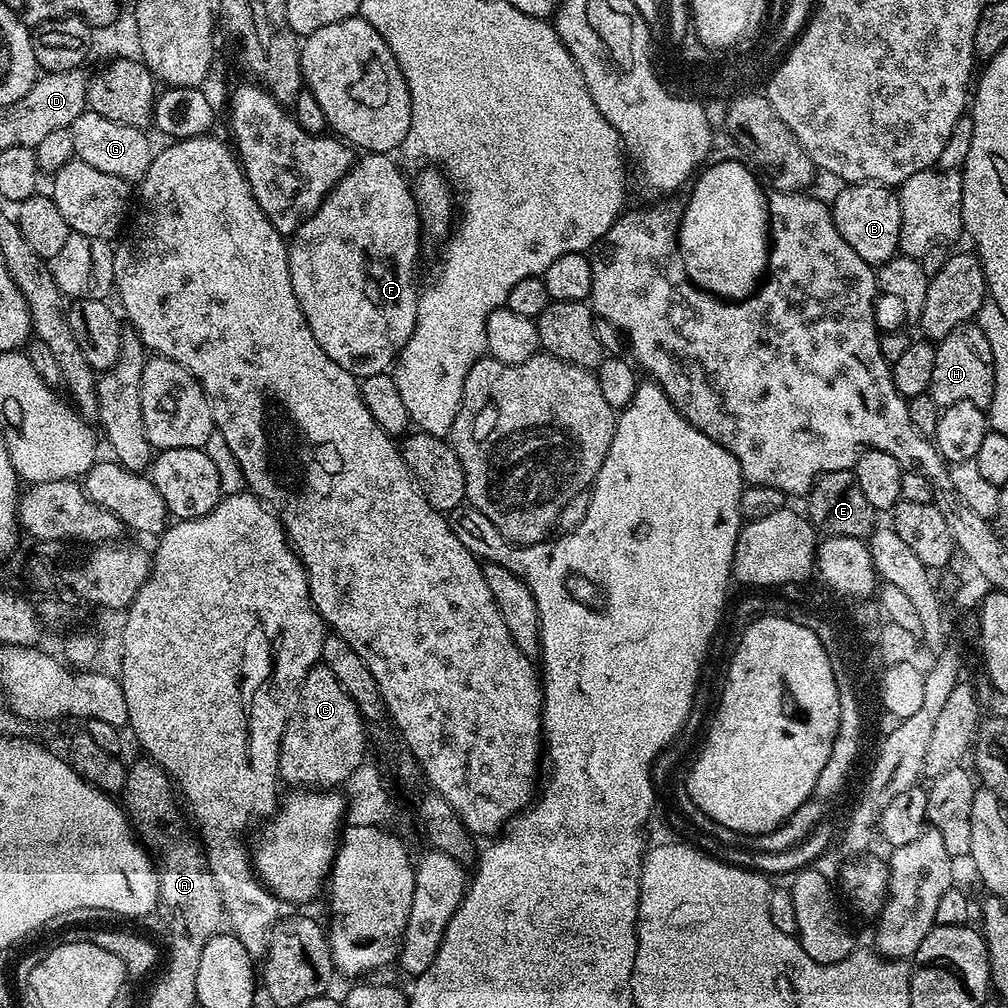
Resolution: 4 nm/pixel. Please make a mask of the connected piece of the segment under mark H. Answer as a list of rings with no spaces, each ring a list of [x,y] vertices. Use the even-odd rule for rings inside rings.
[[[969,322],[950,330],[946,338],[936,344],[936,357],[934,358],[934,378],[930,382],[927,393],[934,398],[934,402],[941,409],[954,402],[974,402],[979,408],[987,409],[994,398],[994,354],[990,354],[990,342],[986,342],[986,334],[974,322]]]

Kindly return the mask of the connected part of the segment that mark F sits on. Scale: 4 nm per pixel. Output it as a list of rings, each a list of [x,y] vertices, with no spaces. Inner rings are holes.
[[[369,152],[361,157],[332,187],[314,215],[292,233],[288,244],[290,286],[294,286],[294,298],[302,306],[309,330],[318,338],[318,346],[357,378],[388,372],[414,334],[420,305],[416,267],[422,241],[420,211],[409,177],[400,173],[391,155]]]

